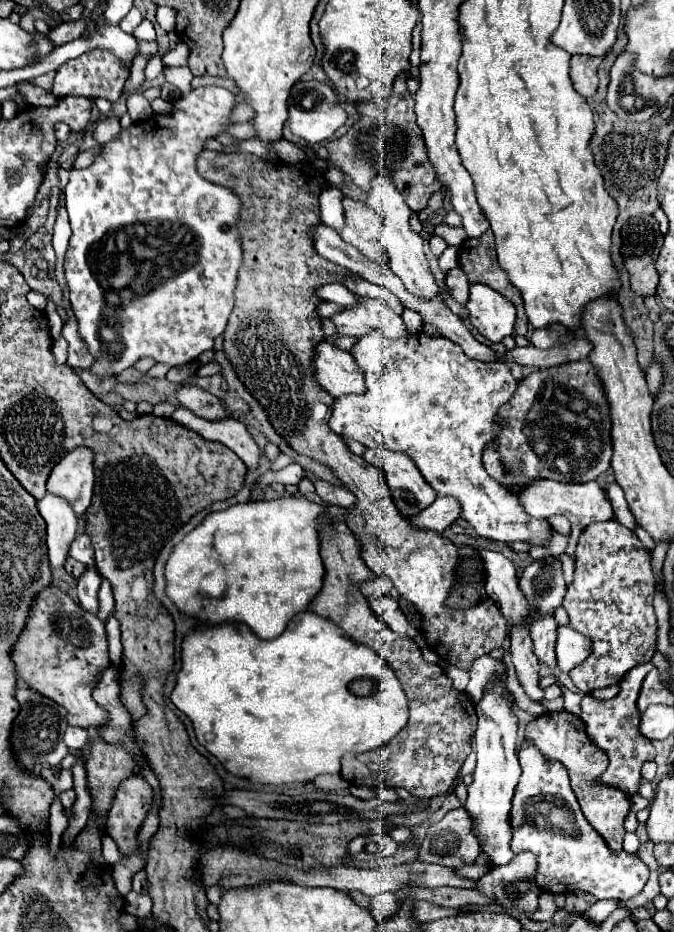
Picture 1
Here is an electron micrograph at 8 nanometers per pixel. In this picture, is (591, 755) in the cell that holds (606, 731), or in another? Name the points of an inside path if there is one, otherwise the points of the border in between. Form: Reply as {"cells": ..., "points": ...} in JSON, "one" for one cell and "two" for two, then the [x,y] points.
{"cells":"two","points":[[581,717],[586,725],[588,736],[594,741],[594,744],[597,744],[606,752],[609,758],[608,768],[599,777],[599,781],[614,788]]}

